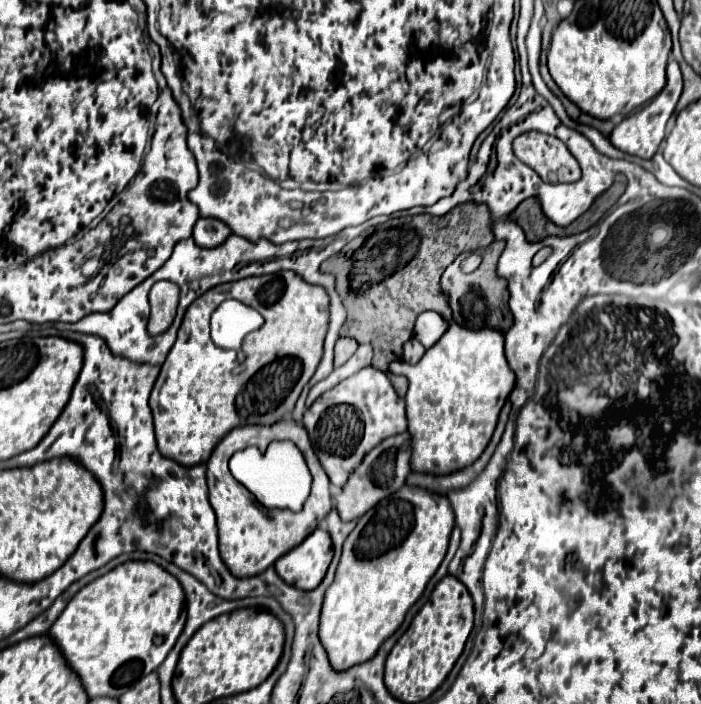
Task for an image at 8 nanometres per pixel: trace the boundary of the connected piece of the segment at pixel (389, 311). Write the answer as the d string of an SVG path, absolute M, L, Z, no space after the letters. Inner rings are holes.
M469 202L441 218L429 214L391 218L375 226L373 232L363 232L351 240L321 266L323 272L335 276L335 288L347 310L347 320L339 336L351 336L359 344L371 344L373 366L387 374L387 366L401 358L401 348L413 336L413 324L421 312L435 310L451 320L439 278L459 254L485 248L493 242L491 220L491 212L485 204L475 206Z

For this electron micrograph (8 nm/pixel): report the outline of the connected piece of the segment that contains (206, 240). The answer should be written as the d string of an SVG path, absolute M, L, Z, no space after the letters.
M199 218L193 230L193 240L201 248L217 248L227 240L229 234L231 234L231 228L221 224L221 220Z

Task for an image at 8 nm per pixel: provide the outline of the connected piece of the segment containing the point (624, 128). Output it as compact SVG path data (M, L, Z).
M671 62L667 64L667 86L663 88L661 94L657 94L649 104L645 104L639 112L623 118L621 124L617 124L609 136L609 140L613 142L615 148L627 152L627 154L633 154L633 156L641 156L645 160L653 158L653 154L657 152L661 140L665 138L665 124L667 120L671 118L673 110L675 110L675 104L681 96L681 88L683 88L683 78L681 78L681 70L679 70L679 64L677 62Z

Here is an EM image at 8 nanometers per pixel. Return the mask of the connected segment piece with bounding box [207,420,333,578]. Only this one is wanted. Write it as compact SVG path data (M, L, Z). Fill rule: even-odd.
M277 422L273 426L241 426L231 430L213 450L209 462L207 462L207 484L209 484L209 502L217 514L217 528L219 528L219 554L229 572L237 578L247 578L261 574L265 568L273 566L277 558L287 554L291 548L299 546L315 528L317 524L331 512L333 498L329 492L329 478L319 464L313 446L309 442L309 436L301 424L295 422ZM273 440L289 440L293 442L305 456L309 472L313 476L311 494L307 502L303 504L301 512L289 512L289 510L265 510L255 504L255 496L247 492L245 486L241 486L229 472L229 458L247 448L257 446L261 452L265 452L267 444Z

